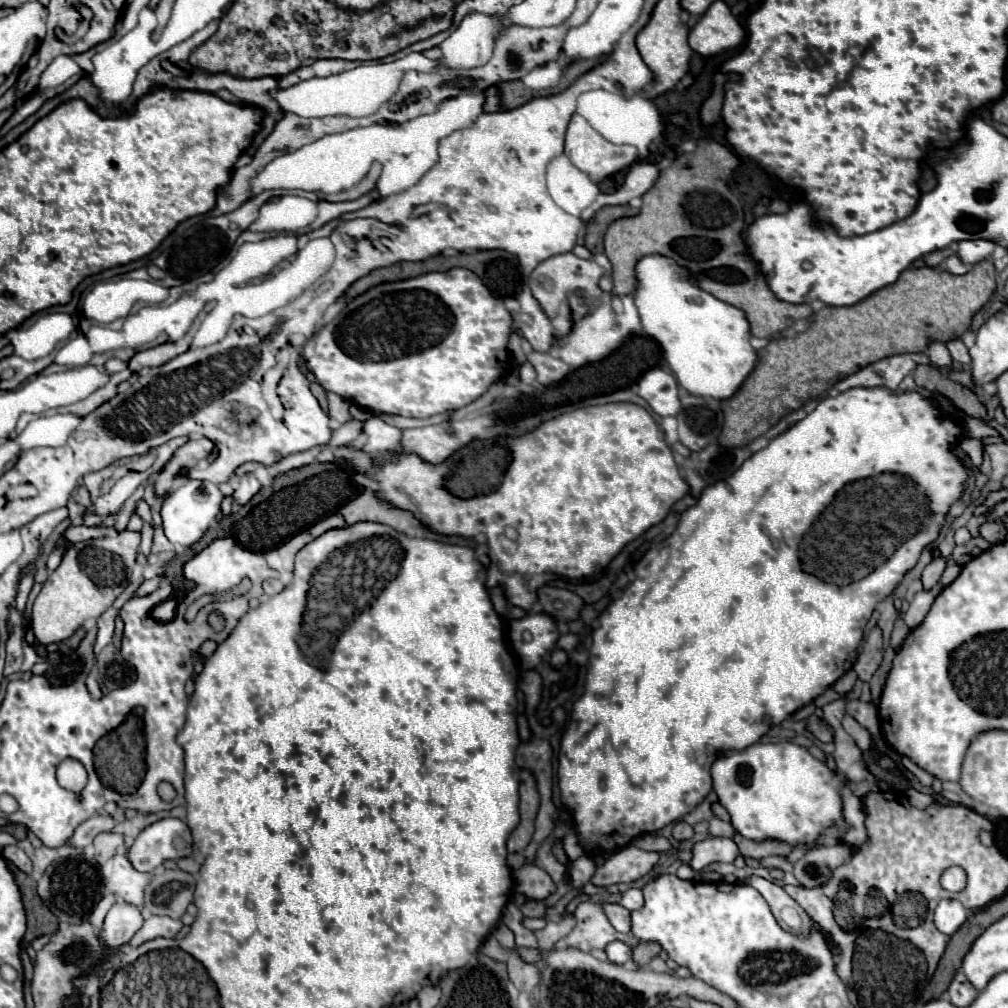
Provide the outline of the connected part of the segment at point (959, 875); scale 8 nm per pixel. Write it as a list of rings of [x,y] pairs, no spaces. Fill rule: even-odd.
[[[951,866],[941,874],[941,886],[949,892],[961,892],[967,884],[967,872],[959,866]]]

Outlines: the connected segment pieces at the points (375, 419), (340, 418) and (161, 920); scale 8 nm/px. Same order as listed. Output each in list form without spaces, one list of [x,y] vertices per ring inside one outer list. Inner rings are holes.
[[[371,416],[369,420],[365,420],[363,432],[367,436],[367,444],[363,446],[363,450],[373,454],[375,458],[389,456],[389,452],[393,448],[399,448],[401,430],[397,430],[395,426],[383,422],[379,416]]]
[[[329,392],[327,400],[329,400],[329,416],[335,416],[335,422],[345,424],[347,420],[351,420],[351,412],[349,412],[351,404],[345,398]]]
[[[151,916],[143,922],[141,930],[133,936],[133,940],[129,942],[129,946],[139,946],[147,940],[153,940],[157,936],[165,936],[165,938],[175,938],[175,934],[183,928],[181,920],[169,918],[169,916]]]

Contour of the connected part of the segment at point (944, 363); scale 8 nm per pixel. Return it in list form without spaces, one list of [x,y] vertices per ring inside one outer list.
[[[931,342],[927,354],[929,354],[929,360],[931,360],[933,366],[937,366],[937,368],[947,368],[947,366],[951,366],[949,350],[947,350],[945,344],[941,344],[941,342]]]

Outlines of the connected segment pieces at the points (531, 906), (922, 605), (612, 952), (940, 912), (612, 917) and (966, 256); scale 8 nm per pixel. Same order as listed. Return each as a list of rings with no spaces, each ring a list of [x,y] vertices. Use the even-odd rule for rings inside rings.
[[[527,900],[523,906],[521,906],[521,912],[523,916],[527,918],[541,918],[545,914],[545,905],[541,901]]]
[[[935,586],[933,590],[929,590],[929,592],[923,592],[923,590],[921,590],[921,592],[915,594],[913,602],[909,604],[909,608],[907,608],[905,616],[903,616],[905,624],[907,624],[911,630],[917,628],[917,626],[921,624],[921,620],[925,620],[927,612],[931,610],[931,604],[933,604],[933,600],[935,600],[935,594],[937,594],[937,586]]]
[[[613,942],[613,944],[609,944],[609,946],[605,948],[605,952],[607,952],[609,960],[615,962],[615,964],[625,964],[625,962],[631,960],[631,948],[629,948],[627,944],[623,944],[623,942]]]
[[[941,900],[935,910],[935,926],[943,934],[953,934],[967,920],[967,910],[957,900]]]
[[[601,902],[601,908],[603,908],[605,916],[609,918],[609,922],[613,924],[615,930],[619,930],[619,932],[629,932],[629,912],[627,912],[621,904]]]
[[[963,240],[957,248],[957,254],[965,264],[977,264],[989,258],[993,250],[995,250],[995,242],[991,240]]]

